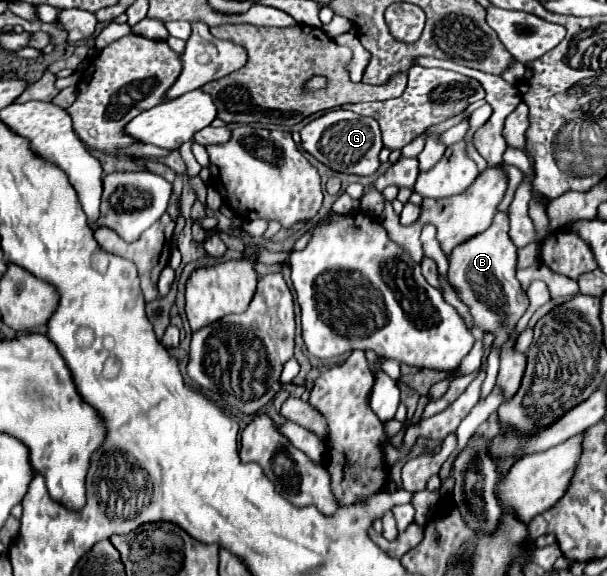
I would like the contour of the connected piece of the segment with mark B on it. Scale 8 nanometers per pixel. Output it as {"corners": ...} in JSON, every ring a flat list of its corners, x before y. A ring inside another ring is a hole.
{"corners":[[498,212,484,232,456,246,456,252,448,256,448,262,450,282,458,286,458,296,470,308,474,324,484,328,484,332,496,334,496,340,492,344,500,348,500,372,496,382,504,388,508,400,516,394,516,388,520,386,520,376,524,374,524,354,514,352,512,346,516,340,514,326,528,308,528,296,526,292,522,292,516,280,516,246,508,236,508,216,504,212]]}

